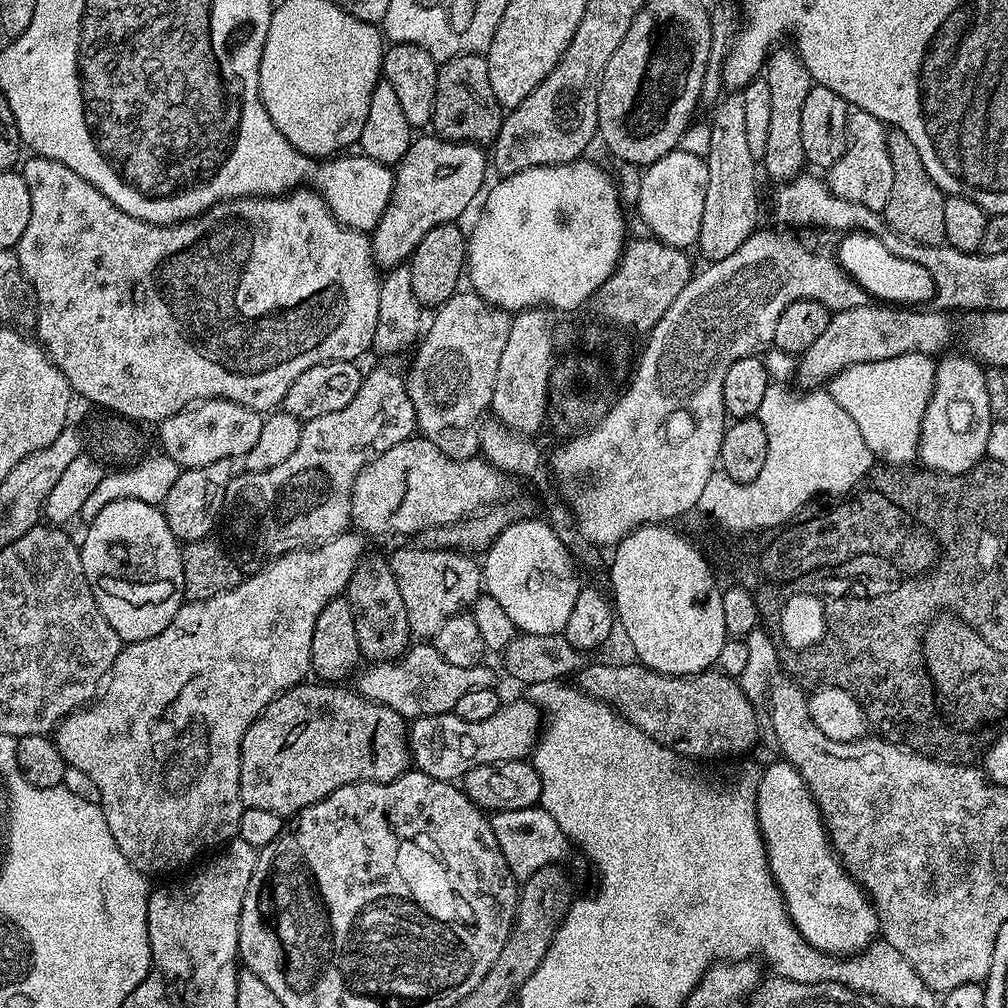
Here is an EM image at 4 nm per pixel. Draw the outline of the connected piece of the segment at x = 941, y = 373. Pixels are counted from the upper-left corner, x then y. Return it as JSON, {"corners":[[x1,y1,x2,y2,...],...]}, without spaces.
{"corners":[[967,354,947,356,936,365,936,385,932,387,932,397,920,427,918,460,925,469,933,472,961,476,985,459,994,417,985,369]]}

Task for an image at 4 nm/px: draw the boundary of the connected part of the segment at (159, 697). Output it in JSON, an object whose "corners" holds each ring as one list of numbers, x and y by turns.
{"corners":[[349,530,325,544,309,547,307,550,285,552,283,556,275,557,261,572,252,577,241,579,237,588,226,590,222,594,214,594,214,598,193,600,180,605,178,614,162,630,162,634,154,634,154,638,146,638,137,644,125,643,121,647,118,658,112,663,110,675,106,680,106,687,102,695,95,702,75,711,60,721,54,732,54,739,58,750,62,754,64,763,70,768,84,771,98,786,100,795,99,806,104,811,106,826,110,834,114,834,114,842,122,854,145,874,152,872,172,872,183,864,188,864,199,852,207,848,219,849,236,836,238,818,245,810,240,800,240,747,246,730,264,712,264,707,277,700,283,692,289,692,309,675,312,667,310,642,314,638,314,622,318,614,332,600,337,599,347,589,350,578,354,574,357,564,365,555,363,535]]}

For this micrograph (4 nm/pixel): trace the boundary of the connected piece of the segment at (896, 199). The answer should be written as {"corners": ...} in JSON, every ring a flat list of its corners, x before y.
{"corners":[[892,130,888,132,888,149,890,162,894,168,894,186,890,186,890,202,886,202,882,219,892,231,903,236,905,240,913,240,915,244,944,244,946,226,944,225,945,193,926,174,926,166,922,166,922,157,918,149,912,145,906,134]]}

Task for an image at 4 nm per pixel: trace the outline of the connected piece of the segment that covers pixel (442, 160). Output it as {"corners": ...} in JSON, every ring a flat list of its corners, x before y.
{"corners":[[420,134,413,139,400,163,395,165,388,209,370,236,372,259,381,269,401,267,434,226,461,219,459,216,475,202,488,168,490,172,490,160,484,152,479,144,455,144,435,134]]}

